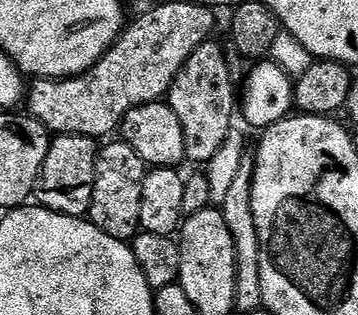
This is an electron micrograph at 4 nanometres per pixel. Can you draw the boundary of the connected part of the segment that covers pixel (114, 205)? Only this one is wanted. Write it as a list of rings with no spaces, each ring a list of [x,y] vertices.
[[[121,138],[115,140],[115,144],[103,143],[98,149],[96,182],[92,186],[92,202],[88,219],[91,224],[104,230],[108,238],[130,242],[138,236],[142,227],[140,202],[148,165],[142,161],[140,154],[136,154],[136,150],[132,150],[132,146],[126,144],[125,140]]]

